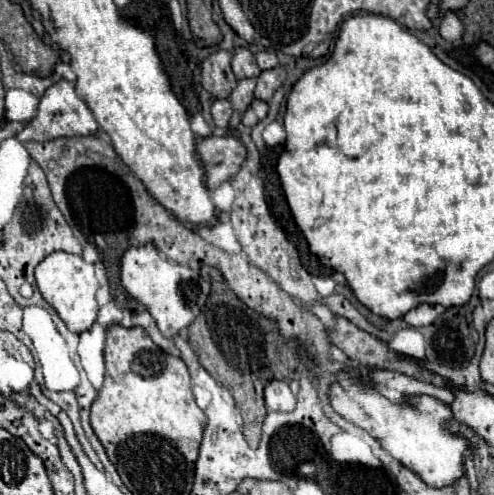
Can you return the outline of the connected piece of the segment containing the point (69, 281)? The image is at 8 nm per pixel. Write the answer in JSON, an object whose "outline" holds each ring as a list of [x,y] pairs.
{"outline":[[[51,252],[45,256],[37,268],[35,268],[35,280],[37,288],[43,294],[43,298],[57,310],[57,314],[63,318],[67,328],[71,332],[85,332],[91,328],[91,324],[97,318],[97,302],[95,302],[95,292],[99,288],[99,280],[95,274],[95,266],[85,262],[81,256],[71,254],[71,252]]]}

